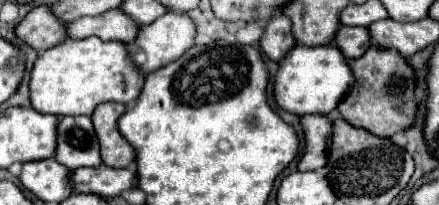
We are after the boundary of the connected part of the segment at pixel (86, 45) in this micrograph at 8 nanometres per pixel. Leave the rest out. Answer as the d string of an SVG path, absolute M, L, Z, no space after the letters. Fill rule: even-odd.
M98 37L66 39L64 43L46 49L34 63L30 77L32 107L52 115L92 115L96 105L118 101L124 105L136 103L142 91L142 73L130 61L126 43L102 41Z

